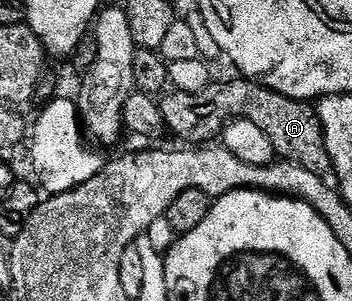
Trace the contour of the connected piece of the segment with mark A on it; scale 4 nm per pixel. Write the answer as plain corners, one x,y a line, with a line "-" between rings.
234,78
228,83
212,82
210,87
201,89
201,93
172,90
171,95
160,98
158,105
166,130
188,139
191,142
188,144
207,145
214,140
211,139
214,135
215,138
222,136
223,128
231,120
251,121
272,142
276,156
309,169
309,173
317,173
317,177
330,180
333,168
318,110
310,102
290,99
273,89
262,87
260,83
252,83
250,79

